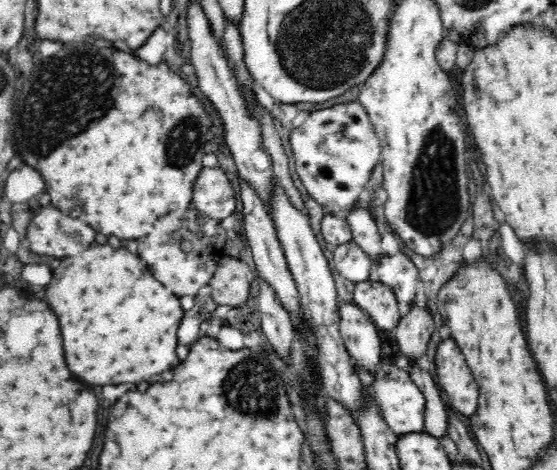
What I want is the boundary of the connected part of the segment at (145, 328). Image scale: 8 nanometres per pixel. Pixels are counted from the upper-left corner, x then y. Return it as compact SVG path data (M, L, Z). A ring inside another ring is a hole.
M95 244L81 258L63 260L61 266L53 270L53 280L47 286L47 304L59 318L65 358L77 378L99 386L141 382L179 364L175 348L183 308L175 294L167 292L161 284L155 288L155 284L159 282L153 280L139 256L109 244Z

